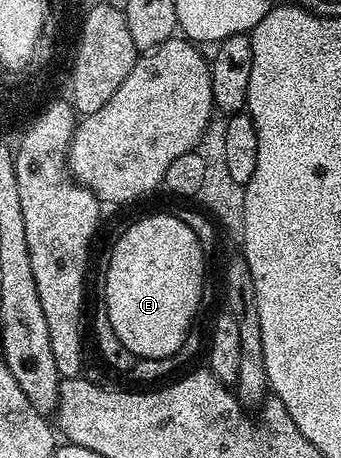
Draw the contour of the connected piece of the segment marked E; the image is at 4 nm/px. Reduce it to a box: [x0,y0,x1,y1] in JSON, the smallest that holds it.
[103,213,205,359]

